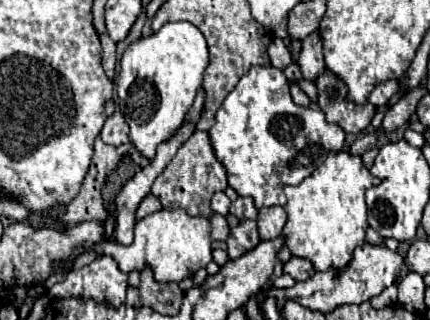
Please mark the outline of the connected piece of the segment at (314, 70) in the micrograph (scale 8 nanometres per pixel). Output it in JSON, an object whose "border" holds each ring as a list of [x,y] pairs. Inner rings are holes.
{"border":[[[318,32],[310,34],[302,40],[302,52],[298,56],[298,66],[302,70],[302,78],[316,82],[318,76],[324,74],[324,54],[322,54],[322,38]]]}

